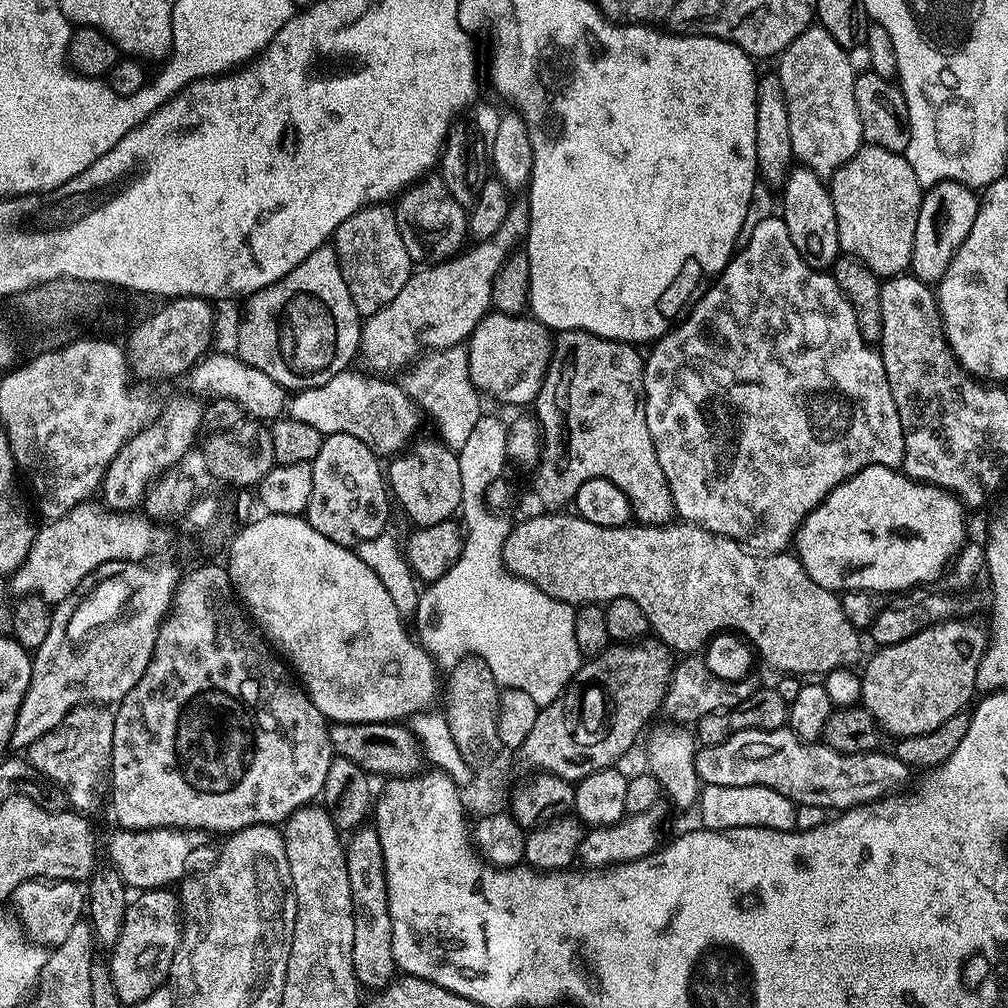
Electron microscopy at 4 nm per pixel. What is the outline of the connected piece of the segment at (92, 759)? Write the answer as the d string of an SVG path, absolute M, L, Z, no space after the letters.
M81 702L69 710L57 728L26 749L26 759L37 772L48 777L53 784L59 784L68 793L68 803L73 809L85 810L91 806L96 787L103 774L105 777L106 767L111 761L114 726L111 707L96 702Z

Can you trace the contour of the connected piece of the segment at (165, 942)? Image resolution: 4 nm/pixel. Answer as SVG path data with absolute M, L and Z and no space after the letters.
M163 887L141 891L137 896L140 897L137 900L135 897L128 905L118 938L110 948L112 956L107 957L108 969L114 978L114 990L118 990L118 998L126 1006L133 1006L142 1002L148 995L152 995L155 991L165 987L172 959L176 949L180 947L182 916L178 911L177 893Z

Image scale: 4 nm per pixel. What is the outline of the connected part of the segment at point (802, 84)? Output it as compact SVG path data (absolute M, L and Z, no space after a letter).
M807 28L785 52L778 57L780 85L786 98L786 110L790 118L790 146L793 157L803 167L821 178L831 178L838 169L862 147L862 126L858 118L858 106L854 102L854 82L858 73L850 66L848 53L841 44L834 42L825 28Z

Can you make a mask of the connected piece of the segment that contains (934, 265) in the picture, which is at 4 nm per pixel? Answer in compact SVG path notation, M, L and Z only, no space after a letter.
M940 180L933 188L927 189L918 210L918 226L914 230L911 275L929 286L939 285L958 246L966 242L966 234L970 234L970 226L974 226L979 209L977 193L958 180Z

